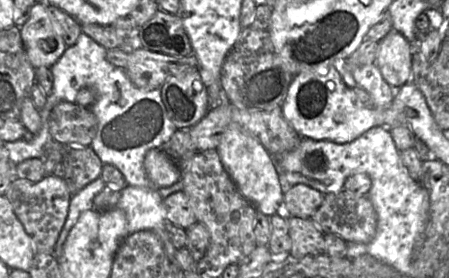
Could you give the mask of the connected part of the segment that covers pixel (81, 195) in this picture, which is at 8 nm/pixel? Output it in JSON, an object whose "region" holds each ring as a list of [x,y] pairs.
{"region":[[[98,178],[93,182],[89,183],[85,186],[81,191],[77,194],[72,195],[69,204],[68,215],[64,226],[59,234],[58,240],[54,249],[54,256],[58,259],[61,255],[63,245],[69,235],[70,230],[78,221],[80,215],[88,210],[93,208],[93,199],[94,197],[102,191],[102,189],[106,186],[106,183]]]}

